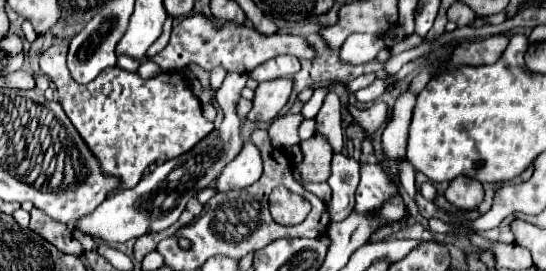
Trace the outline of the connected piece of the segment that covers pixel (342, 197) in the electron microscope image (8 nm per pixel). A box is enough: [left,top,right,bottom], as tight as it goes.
[328,155,360,221]

